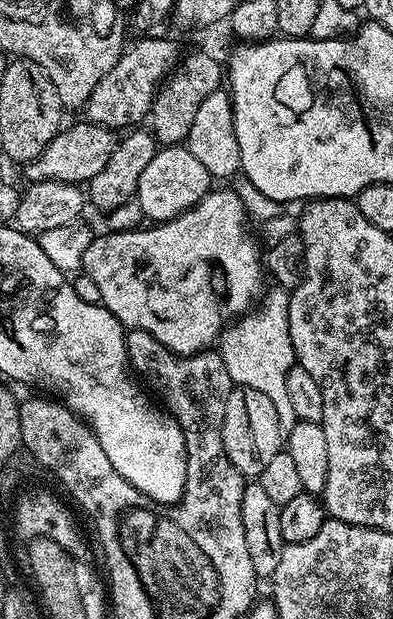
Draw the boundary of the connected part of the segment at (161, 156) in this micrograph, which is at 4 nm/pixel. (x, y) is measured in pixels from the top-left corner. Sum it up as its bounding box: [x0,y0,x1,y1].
[136,144,211,223]

